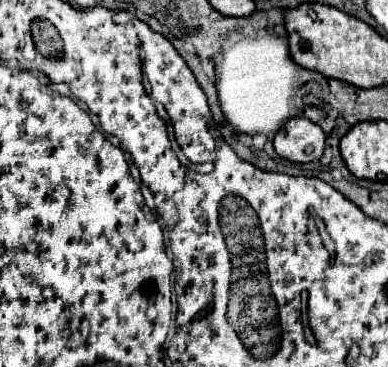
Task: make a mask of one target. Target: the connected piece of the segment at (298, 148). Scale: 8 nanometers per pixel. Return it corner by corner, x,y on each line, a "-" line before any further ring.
305,117
289,119
273,139
277,155
295,163
317,161
323,155
323,145
325,145
323,129
313,121
307,121

